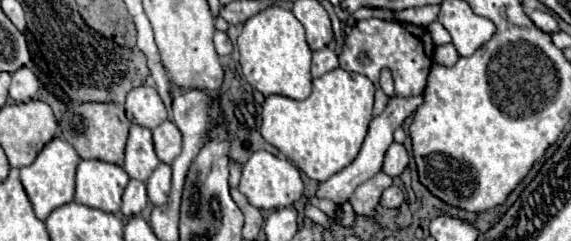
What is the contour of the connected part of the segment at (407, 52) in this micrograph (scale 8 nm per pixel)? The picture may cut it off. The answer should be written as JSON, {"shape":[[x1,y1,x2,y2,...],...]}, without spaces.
{"shape":[[368,18,368,20,358,20,350,34,344,40,344,50,340,54,340,66,342,70,348,72,362,72,368,76,374,86,376,86,376,102,374,102,374,116,378,116,390,98,382,92,378,76,382,68,390,68,394,76,394,86,396,94,402,97,418,96,426,88,426,78,432,68,434,58,434,42,430,38,428,28,406,24,406,22,396,22,396,20,378,20,378,18]]}

